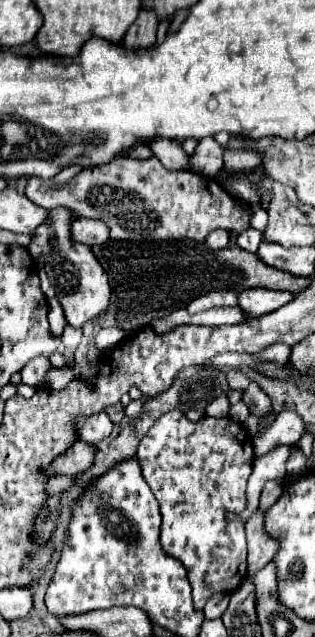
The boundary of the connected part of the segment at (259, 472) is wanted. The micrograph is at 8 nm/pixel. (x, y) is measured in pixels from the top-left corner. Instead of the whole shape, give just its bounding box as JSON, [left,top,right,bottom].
[242,446,296,520]

